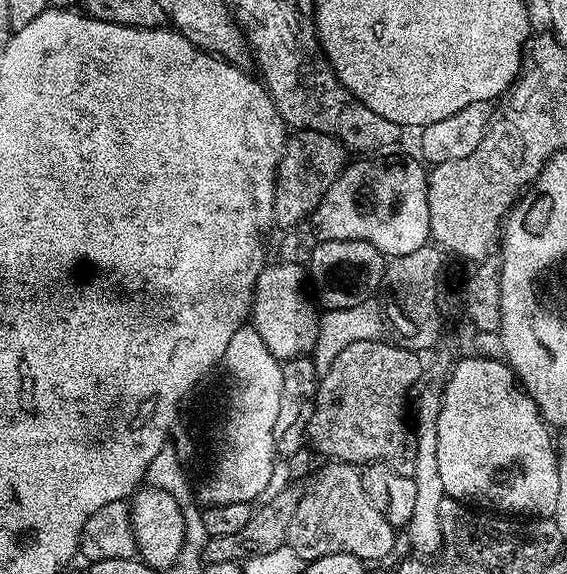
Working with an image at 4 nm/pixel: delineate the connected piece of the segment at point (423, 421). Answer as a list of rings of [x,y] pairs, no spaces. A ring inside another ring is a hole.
[[[418,389],[415,394],[415,402],[417,398],[417,418],[415,414],[415,449],[413,454],[413,470],[411,476],[415,480],[415,512],[411,516],[407,533],[409,533],[409,542],[414,546],[416,553],[421,556],[425,554],[436,555],[440,551],[441,544],[441,525],[439,524],[439,504],[443,504],[446,498],[443,492],[443,480],[439,477],[439,458],[435,456],[435,444],[437,443],[437,417],[439,416],[439,408],[441,407],[441,390],[421,390]]]

